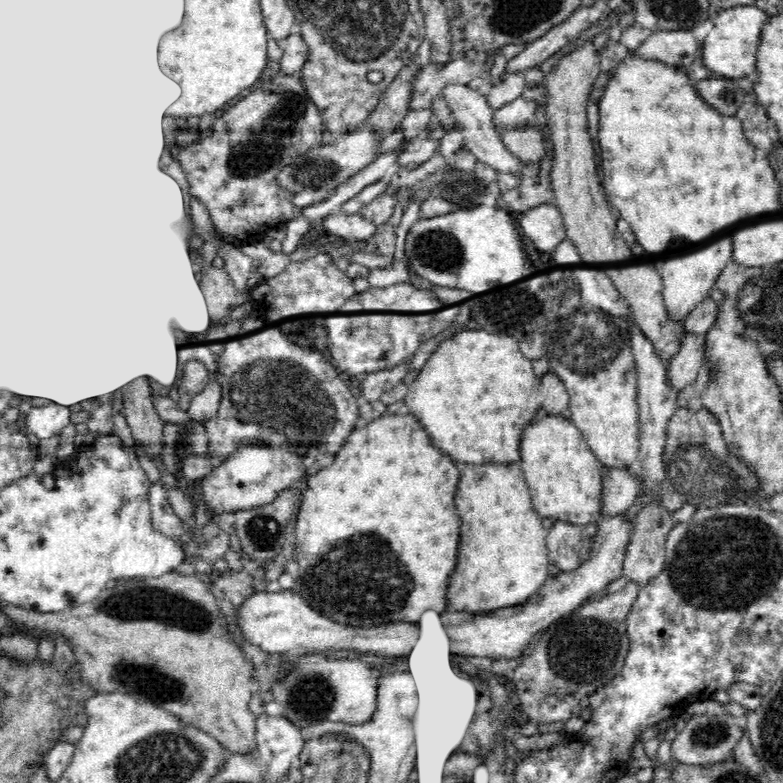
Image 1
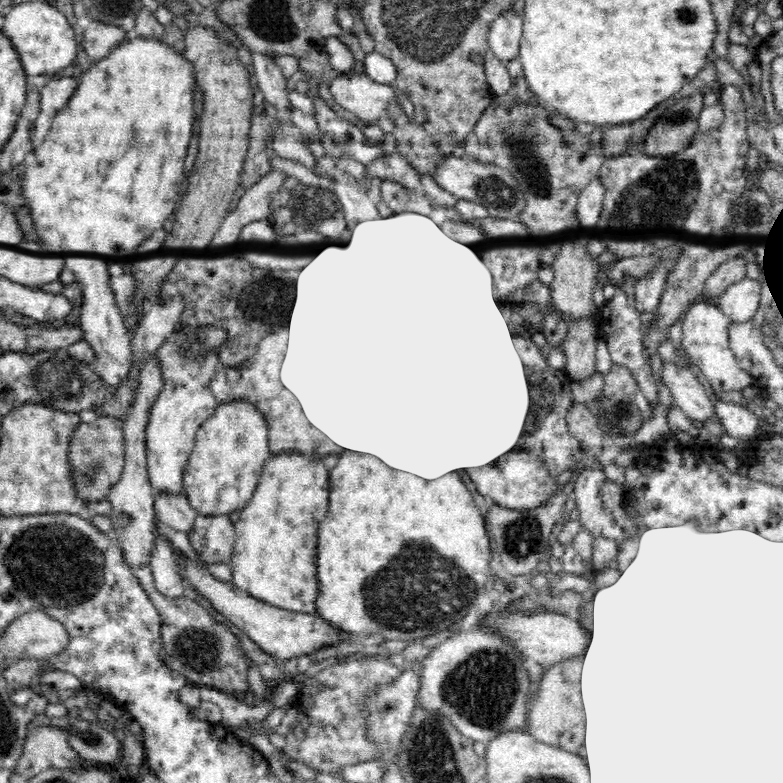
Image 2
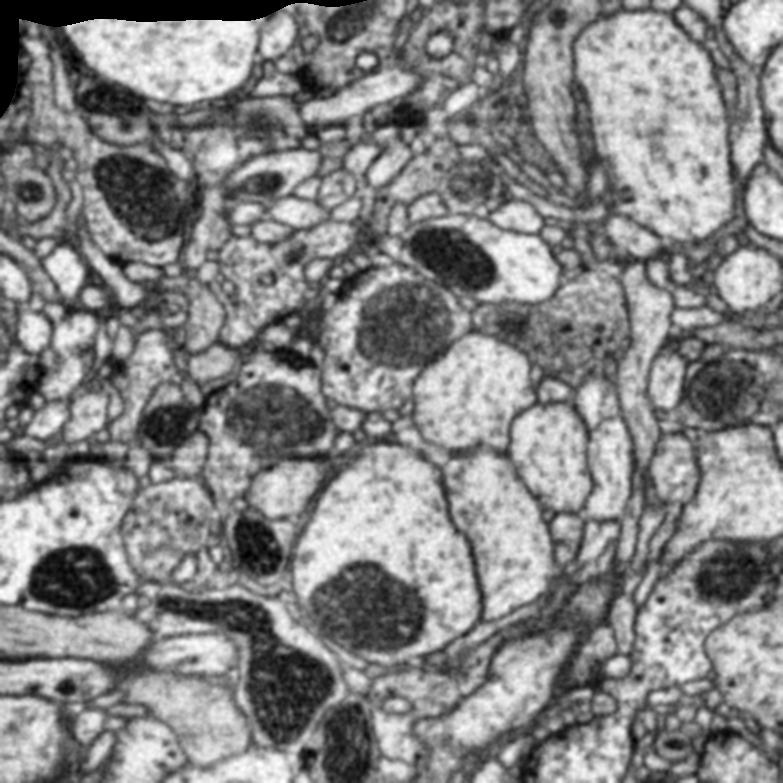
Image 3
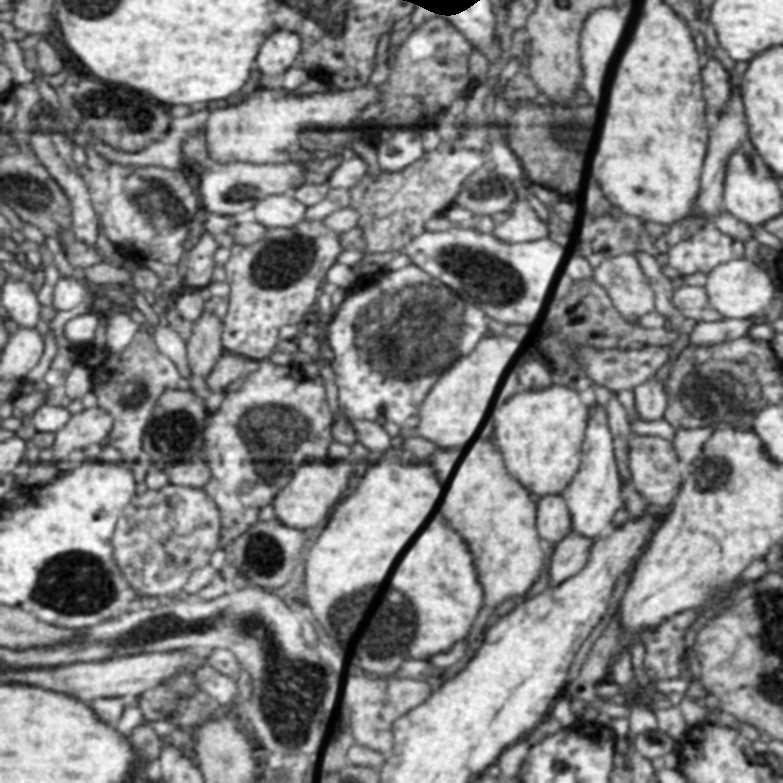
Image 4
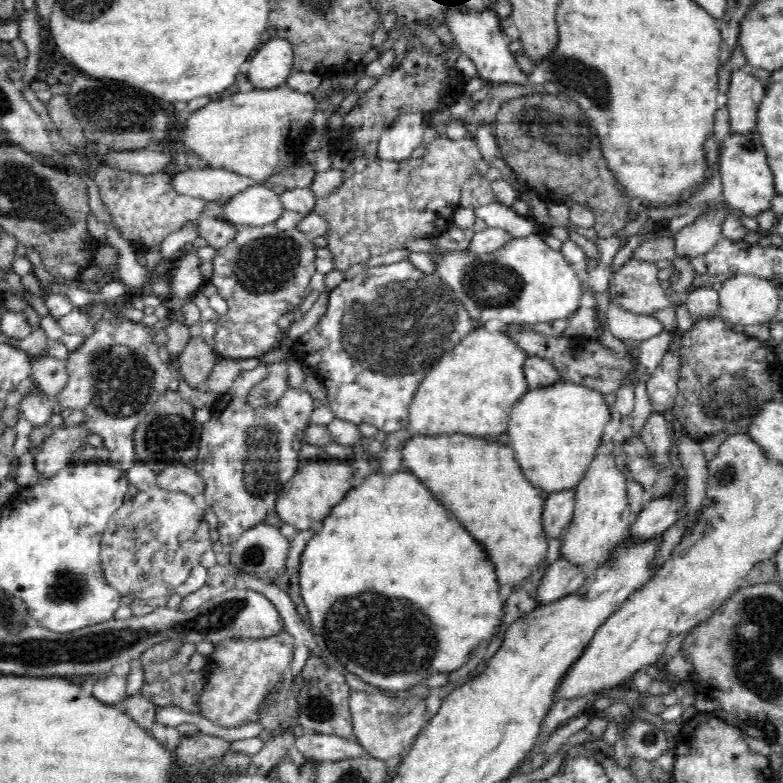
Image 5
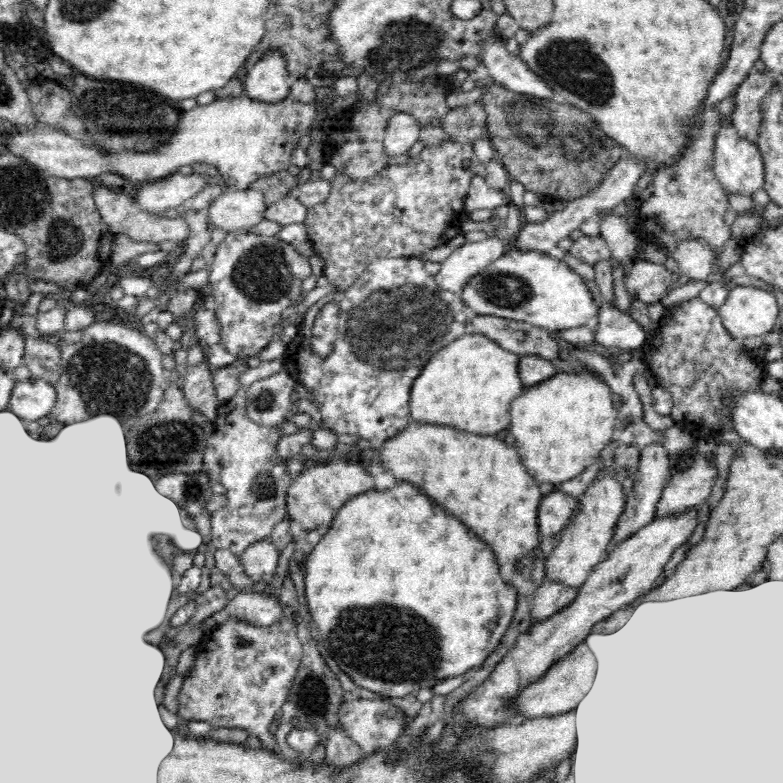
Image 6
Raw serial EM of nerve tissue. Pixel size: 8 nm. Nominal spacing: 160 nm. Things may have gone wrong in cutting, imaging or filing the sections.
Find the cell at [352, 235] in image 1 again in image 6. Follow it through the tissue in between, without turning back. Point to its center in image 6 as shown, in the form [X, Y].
[236, 210]

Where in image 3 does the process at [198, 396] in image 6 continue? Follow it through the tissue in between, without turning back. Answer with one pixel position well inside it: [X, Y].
[206, 317]

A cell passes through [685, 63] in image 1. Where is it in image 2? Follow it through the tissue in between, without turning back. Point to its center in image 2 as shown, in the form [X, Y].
[99, 39]

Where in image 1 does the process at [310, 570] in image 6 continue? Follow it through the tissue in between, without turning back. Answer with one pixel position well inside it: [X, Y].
[377, 534]

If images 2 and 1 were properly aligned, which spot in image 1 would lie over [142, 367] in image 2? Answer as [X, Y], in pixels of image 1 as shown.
[637, 364]

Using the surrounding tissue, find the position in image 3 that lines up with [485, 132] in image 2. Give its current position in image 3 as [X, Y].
[297, 113]

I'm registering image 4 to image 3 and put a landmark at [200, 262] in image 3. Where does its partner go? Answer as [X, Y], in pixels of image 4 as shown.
[206, 265]

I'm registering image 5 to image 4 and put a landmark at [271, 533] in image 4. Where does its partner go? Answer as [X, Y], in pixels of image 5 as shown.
[262, 529]

